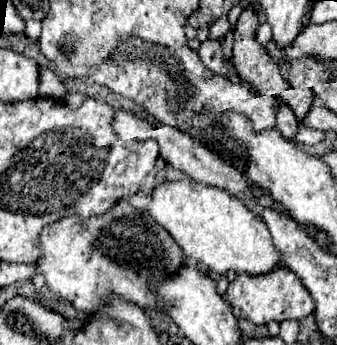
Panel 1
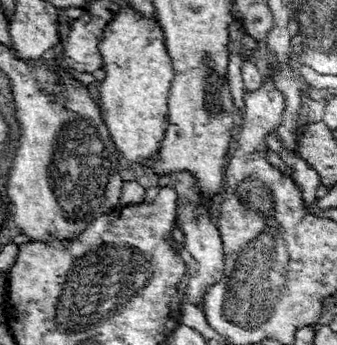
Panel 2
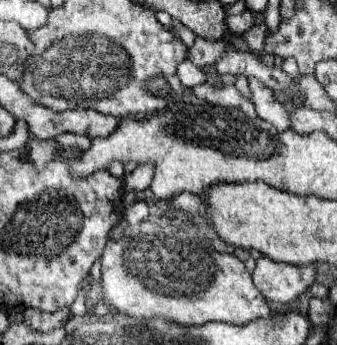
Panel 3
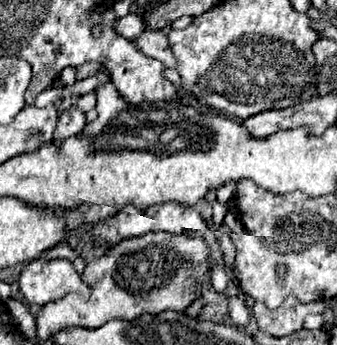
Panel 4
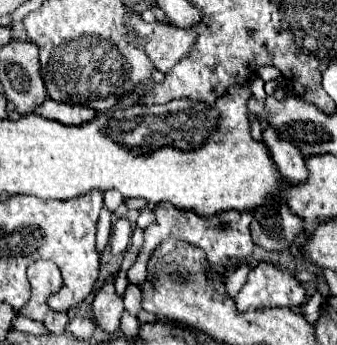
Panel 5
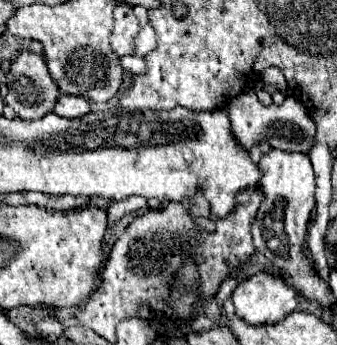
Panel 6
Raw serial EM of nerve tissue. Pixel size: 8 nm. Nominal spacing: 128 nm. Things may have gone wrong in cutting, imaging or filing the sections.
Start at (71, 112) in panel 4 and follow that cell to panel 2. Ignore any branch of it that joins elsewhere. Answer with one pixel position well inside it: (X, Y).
(280, 262)

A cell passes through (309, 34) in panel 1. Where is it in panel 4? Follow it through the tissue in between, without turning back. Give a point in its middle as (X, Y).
(131, 26)

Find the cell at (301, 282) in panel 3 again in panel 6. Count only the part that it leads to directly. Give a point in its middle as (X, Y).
(265, 299)

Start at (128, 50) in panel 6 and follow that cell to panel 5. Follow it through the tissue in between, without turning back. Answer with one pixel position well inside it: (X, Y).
(165, 46)

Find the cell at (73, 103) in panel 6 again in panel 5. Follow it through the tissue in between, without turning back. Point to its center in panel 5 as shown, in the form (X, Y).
(69, 115)

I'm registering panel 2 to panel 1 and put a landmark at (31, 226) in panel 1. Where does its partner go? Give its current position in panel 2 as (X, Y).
(52, 277)

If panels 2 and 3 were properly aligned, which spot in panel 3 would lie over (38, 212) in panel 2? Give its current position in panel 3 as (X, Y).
(107, 293)

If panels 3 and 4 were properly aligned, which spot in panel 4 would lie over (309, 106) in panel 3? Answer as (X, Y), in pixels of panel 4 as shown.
(39, 108)

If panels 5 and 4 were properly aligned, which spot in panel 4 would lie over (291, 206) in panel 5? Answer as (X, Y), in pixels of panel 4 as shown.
(33, 204)

